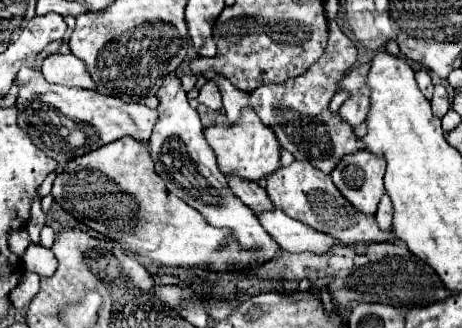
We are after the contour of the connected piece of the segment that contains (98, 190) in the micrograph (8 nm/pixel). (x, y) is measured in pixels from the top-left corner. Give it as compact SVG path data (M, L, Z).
M120 138L64 164L56 174L52 196L78 222L160 266L210 266L226 272L230 264L246 266L256 254L254 250L242 252L234 244L220 250L220 242L230 232L226 228L212 228L192 206L172 196L154 172L148 146L138 140Z

